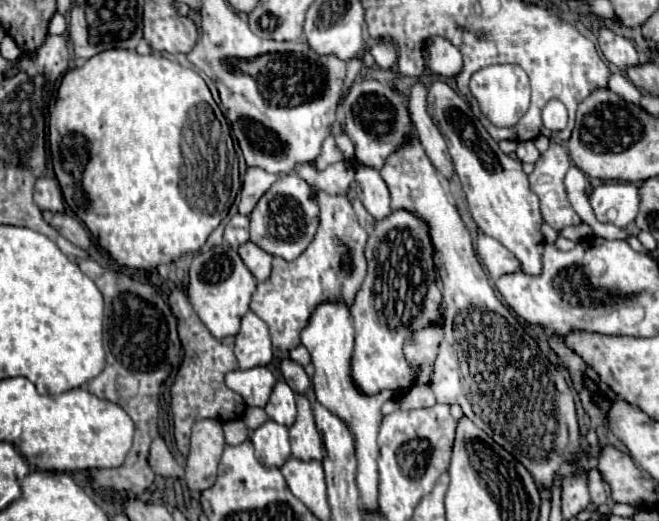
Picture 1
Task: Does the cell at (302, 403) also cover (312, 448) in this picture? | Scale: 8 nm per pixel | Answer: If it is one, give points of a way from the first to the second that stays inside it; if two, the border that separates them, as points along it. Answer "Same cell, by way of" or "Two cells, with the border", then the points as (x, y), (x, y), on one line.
Same cell, by way of (310, 434)

